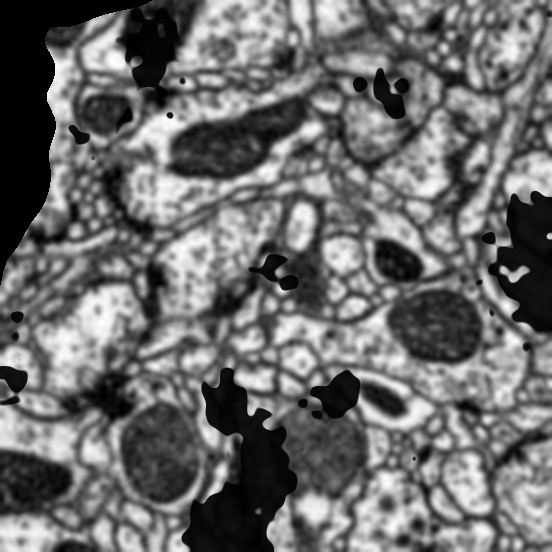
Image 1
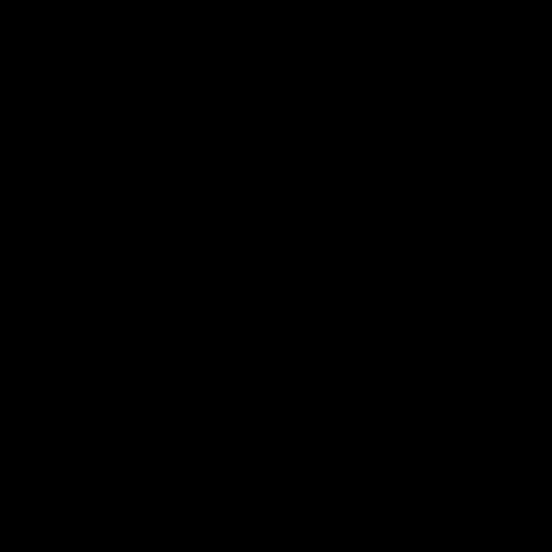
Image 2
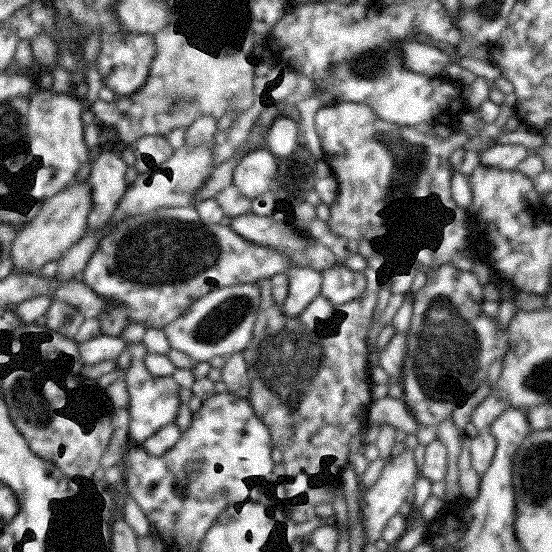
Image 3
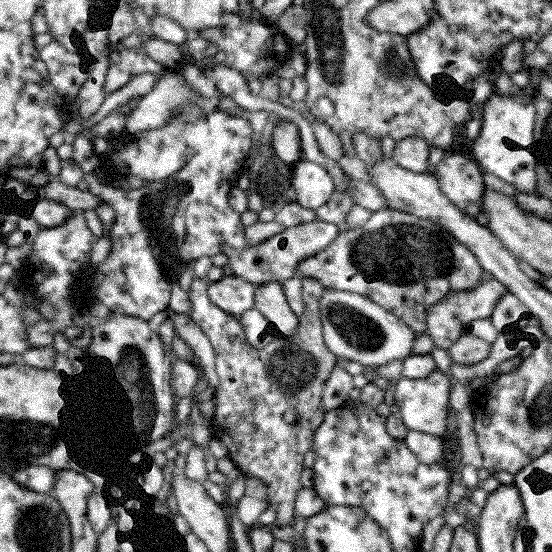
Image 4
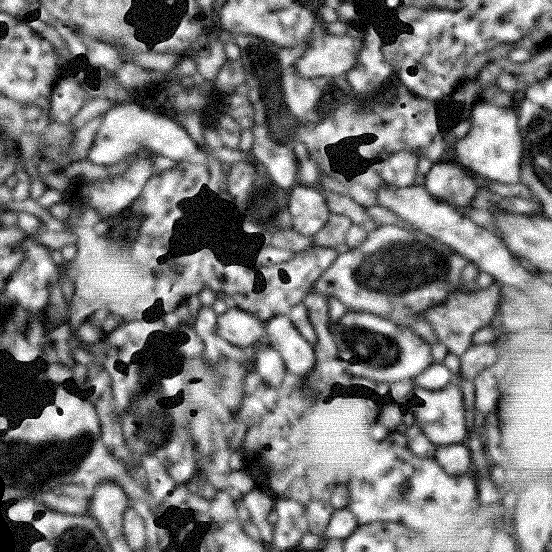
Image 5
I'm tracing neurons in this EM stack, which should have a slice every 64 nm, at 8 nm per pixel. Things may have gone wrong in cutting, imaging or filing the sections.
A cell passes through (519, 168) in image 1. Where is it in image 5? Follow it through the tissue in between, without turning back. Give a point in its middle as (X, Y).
(492, 151)

